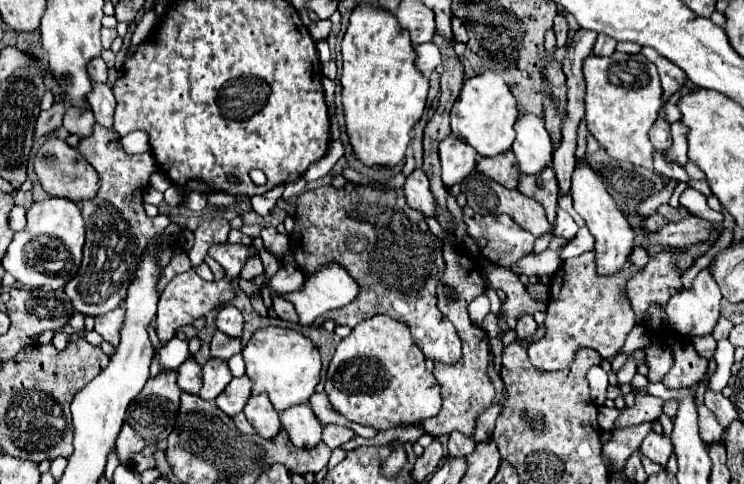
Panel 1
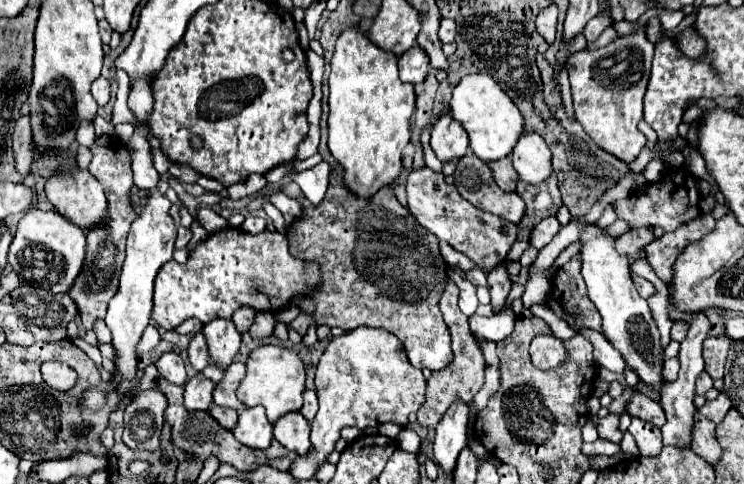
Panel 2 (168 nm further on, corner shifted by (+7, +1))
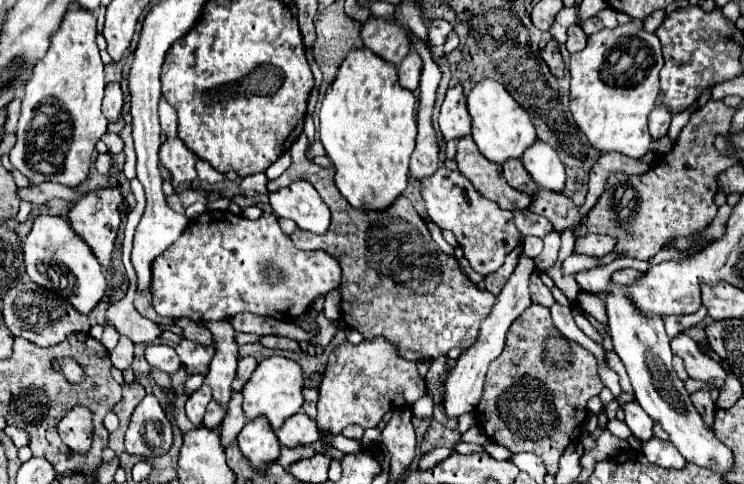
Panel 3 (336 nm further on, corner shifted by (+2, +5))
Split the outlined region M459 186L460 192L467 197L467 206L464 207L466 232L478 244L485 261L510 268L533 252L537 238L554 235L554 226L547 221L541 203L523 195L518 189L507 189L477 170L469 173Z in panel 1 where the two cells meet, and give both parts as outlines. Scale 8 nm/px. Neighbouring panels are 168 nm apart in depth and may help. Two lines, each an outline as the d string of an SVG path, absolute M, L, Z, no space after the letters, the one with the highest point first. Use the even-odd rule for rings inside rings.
M473 170L465 180L460 183L460 192L467 197L467 206L471 207L480 215L507 215L511 217L517 225L520 225L525 231L529 231L534 237L540 238L544 235L554 235L554 226L547 221L543 206L533 197L523 195L518 189L507 189L493 181L486 175L481 175L477 170Z
M465 206L464 220L467 226L467 234L478 244L485 261L492 262L492 264L499 265L500 267L510 268L519 259L523 259L523 257L533 252L537 238L529 231L522 229L511 217L505 214L480 215L476 211L473 211L471 207Z

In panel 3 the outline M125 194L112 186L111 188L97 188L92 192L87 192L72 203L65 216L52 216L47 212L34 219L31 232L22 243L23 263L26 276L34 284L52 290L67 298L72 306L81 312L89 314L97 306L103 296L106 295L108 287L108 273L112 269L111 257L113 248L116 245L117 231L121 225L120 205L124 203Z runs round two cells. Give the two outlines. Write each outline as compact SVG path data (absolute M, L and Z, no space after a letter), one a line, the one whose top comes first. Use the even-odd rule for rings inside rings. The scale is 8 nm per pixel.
M112 186L111 188L97 188L92 192L87 192L72 203L70 209L67 210L66 218L68 219L71 229L76 232L83 241L93 250L95 257L99 259L99 263L106 272L112 269L111 257L113 256L113 248L116 245L117 231L121 225L120 205L124 203L125 194Z
M44 212L34 219L30 231L22 243L26 276L34 284L67 298L81 314L89 314L109 288L108 272L101 266L93 250L71 229L65 216L52 216Z

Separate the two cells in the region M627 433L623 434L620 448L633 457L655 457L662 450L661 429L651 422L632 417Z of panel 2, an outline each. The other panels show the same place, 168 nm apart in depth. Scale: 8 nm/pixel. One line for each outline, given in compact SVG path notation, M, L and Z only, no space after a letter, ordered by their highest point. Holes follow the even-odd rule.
M632 417L628 431L639 448L639 457L655 457L662 450L663 437L661 429L651 422Z
M630 432L624 433L623 438L620 441L620 448L626 454L631 454L633 457L639 457L639 448Z

